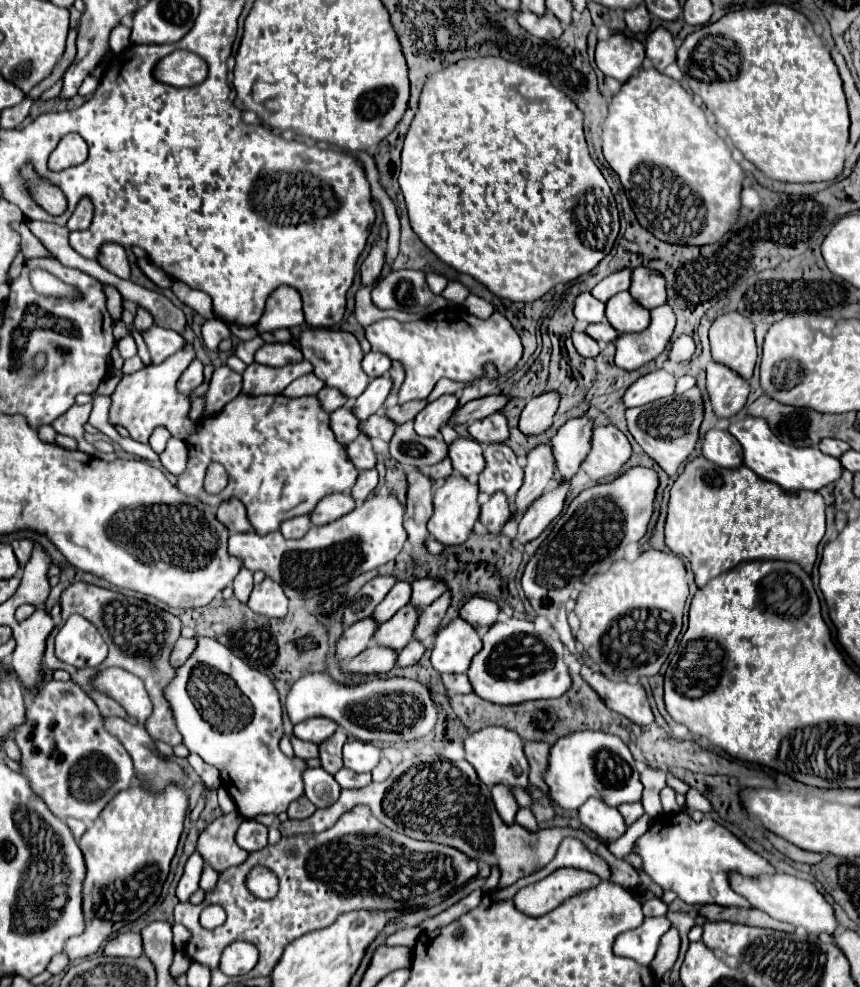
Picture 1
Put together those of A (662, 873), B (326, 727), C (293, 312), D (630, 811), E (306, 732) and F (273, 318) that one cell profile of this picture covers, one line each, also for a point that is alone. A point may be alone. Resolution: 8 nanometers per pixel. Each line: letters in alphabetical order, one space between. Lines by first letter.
A
B E
C F
D

